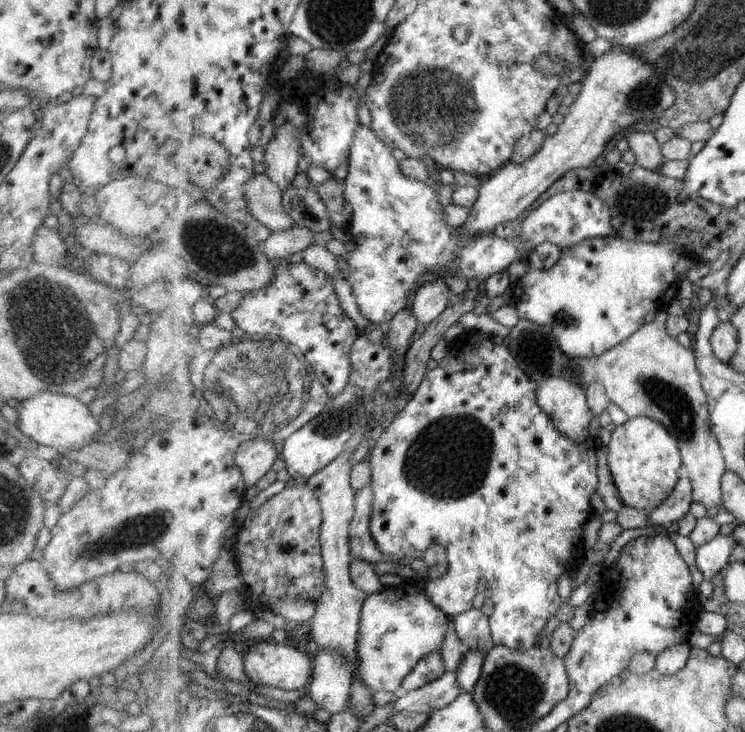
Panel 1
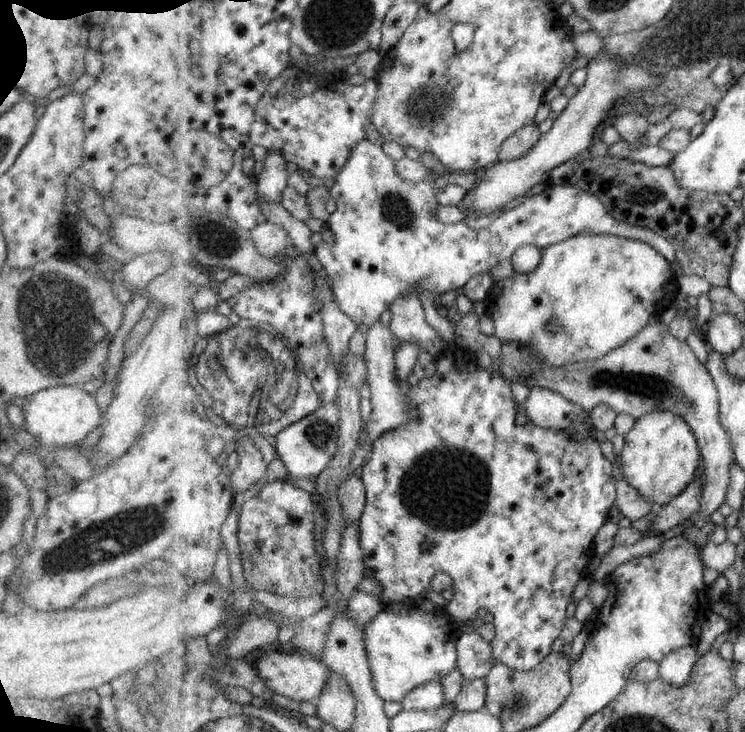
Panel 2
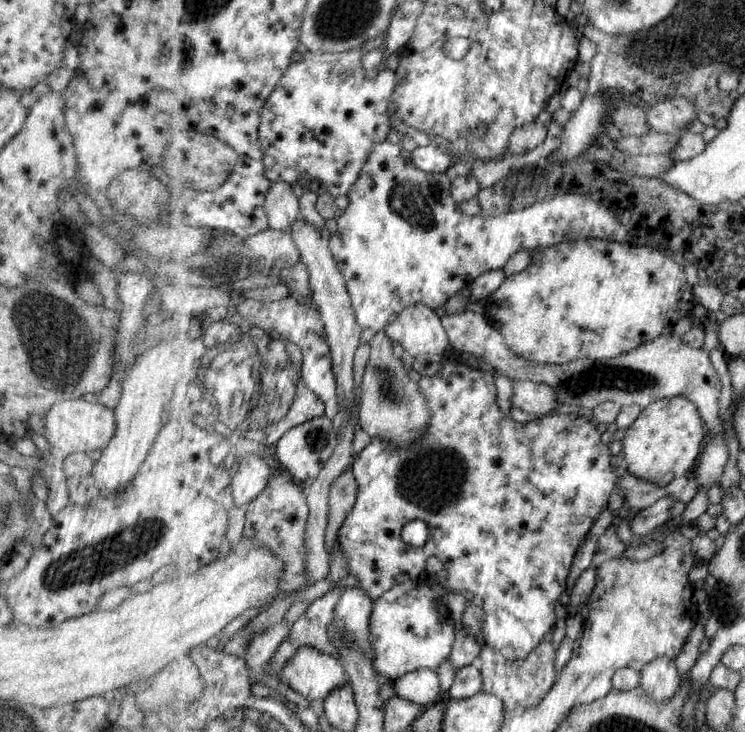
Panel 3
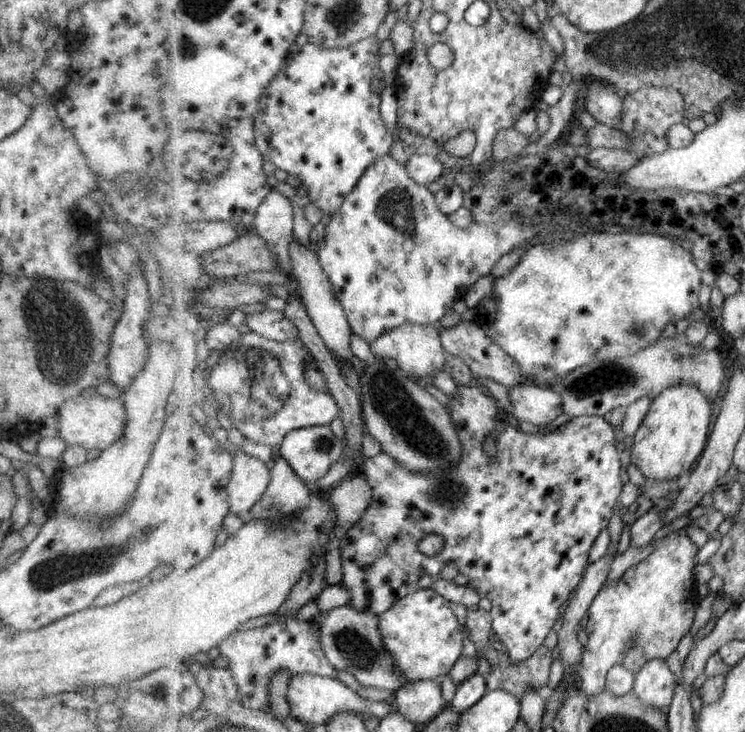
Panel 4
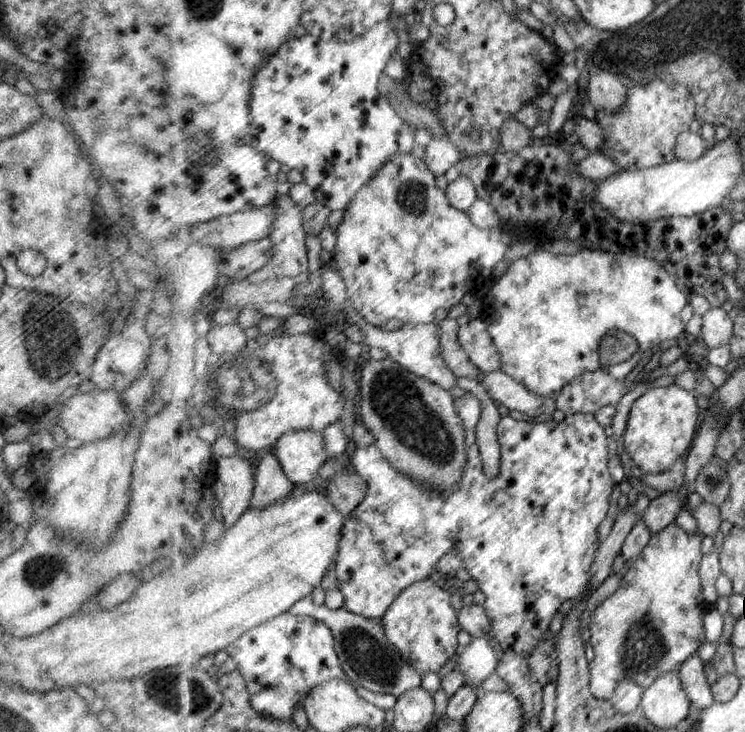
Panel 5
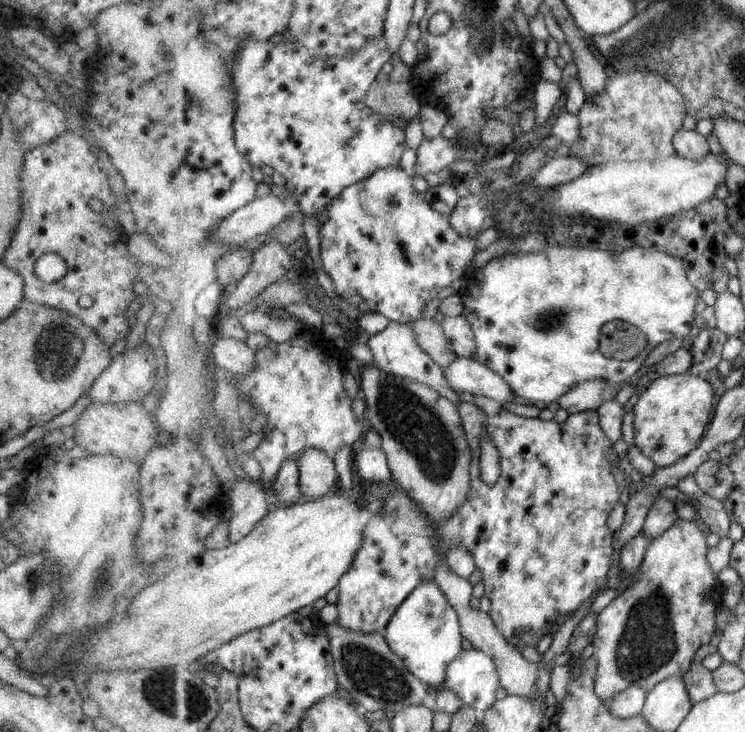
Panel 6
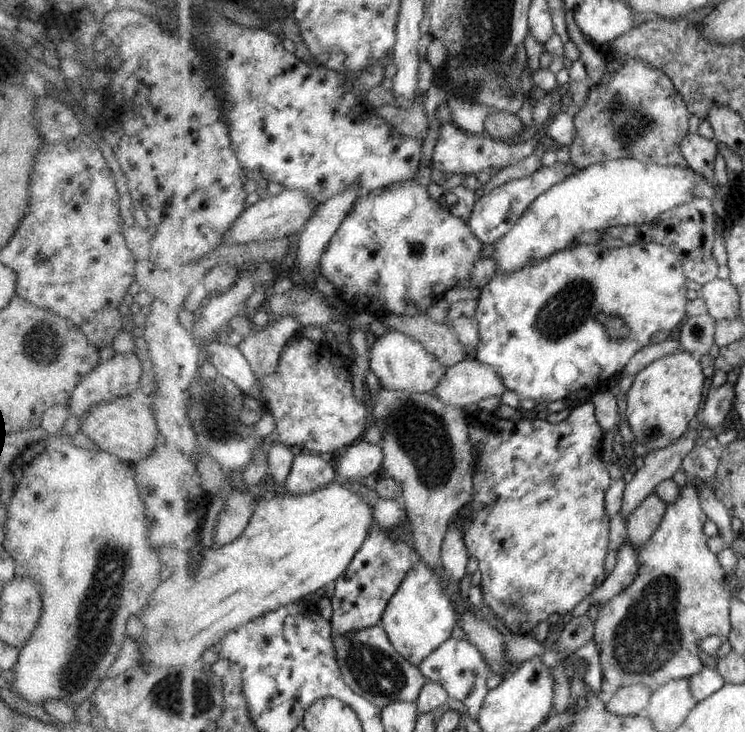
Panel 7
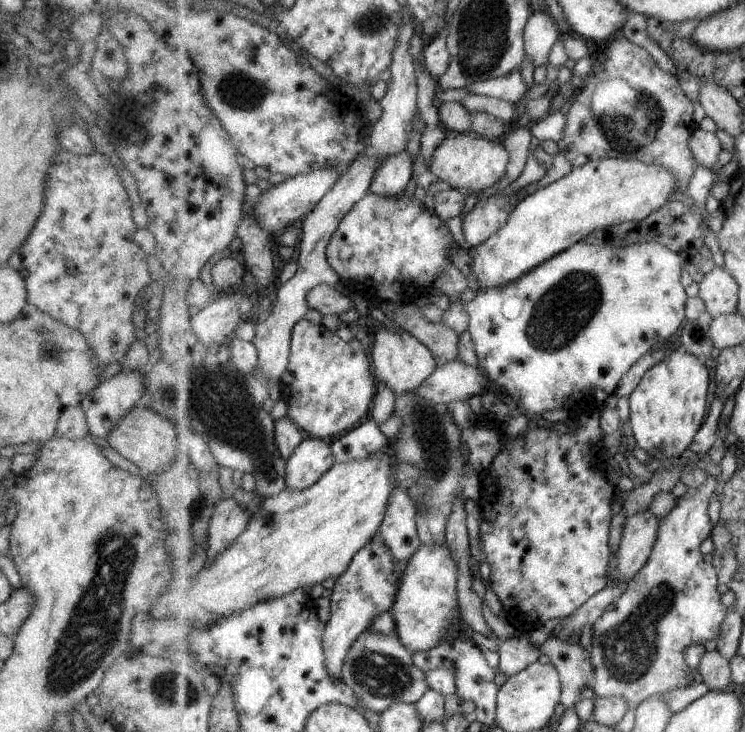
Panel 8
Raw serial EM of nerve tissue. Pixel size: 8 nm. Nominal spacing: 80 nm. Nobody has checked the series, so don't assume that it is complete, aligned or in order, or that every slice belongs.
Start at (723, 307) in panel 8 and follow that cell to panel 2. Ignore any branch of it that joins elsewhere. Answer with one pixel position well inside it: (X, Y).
(725, 334)

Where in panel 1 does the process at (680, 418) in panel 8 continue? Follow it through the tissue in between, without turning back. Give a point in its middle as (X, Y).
(644, 458)

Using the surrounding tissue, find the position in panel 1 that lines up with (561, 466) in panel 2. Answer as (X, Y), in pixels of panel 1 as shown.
(551, 446)

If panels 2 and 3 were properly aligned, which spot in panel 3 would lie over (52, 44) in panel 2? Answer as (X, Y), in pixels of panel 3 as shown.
(33, 36)

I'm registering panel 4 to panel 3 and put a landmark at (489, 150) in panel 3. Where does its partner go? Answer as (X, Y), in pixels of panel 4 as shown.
(475, 160)

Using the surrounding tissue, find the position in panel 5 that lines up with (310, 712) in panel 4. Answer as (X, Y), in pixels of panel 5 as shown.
(323, 710)

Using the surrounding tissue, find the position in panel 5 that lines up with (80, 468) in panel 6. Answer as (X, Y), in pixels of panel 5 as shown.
(81, 459)

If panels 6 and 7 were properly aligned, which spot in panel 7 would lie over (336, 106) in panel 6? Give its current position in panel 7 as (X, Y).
(342, 110)

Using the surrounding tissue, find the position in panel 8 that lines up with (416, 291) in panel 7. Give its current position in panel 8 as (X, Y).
(412, 286)

